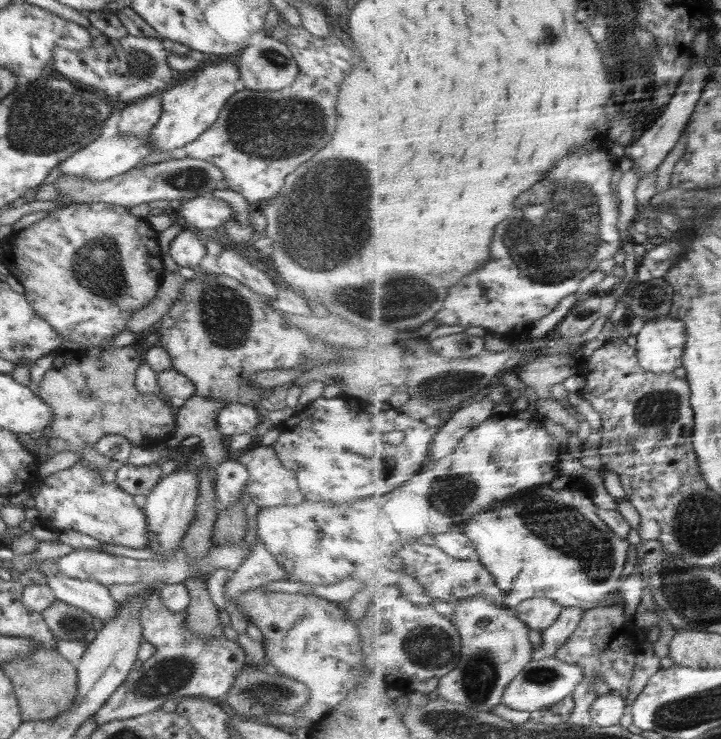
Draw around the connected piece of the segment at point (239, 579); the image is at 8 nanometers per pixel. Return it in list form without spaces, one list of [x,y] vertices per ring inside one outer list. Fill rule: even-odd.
[[[257,534],[256,545],[246,560],[234,571],[232,579],[225,580],[226,607],[224,609],[229,613],[231,626],[237,633],[247,634],[248,622],[242,616],[241,606],[235,603],[235,597],[246,590],[276,580],[288,581],[288,571],[278,563],[270,551],[266,550]]]

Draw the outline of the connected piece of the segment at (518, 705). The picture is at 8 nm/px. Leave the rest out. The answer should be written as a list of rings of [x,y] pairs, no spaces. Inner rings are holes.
[[[556,656],[537,661],[533,660],[526,666],[521,676],[516,677],[506,689],[504,705],[517,710],[534,712],[534,710],[556,704],[566,697],[572,696],[584,677],[586,677],[586,672],[582,666],[570,664],[570,662]]]

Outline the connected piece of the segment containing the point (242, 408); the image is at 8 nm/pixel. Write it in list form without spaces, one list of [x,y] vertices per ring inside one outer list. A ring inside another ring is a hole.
[[[230,403],[220,408],[216,425],[218,425],[218,431],[228,439],[233,434],[252,433],[263,417],[264,413],[259,407]]]

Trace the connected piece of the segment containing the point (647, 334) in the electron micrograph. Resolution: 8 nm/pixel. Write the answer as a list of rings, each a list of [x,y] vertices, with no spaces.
[[[660,318],[647,322],[637,336],[637,354],[648,373],[672,373],[684,365],[688,344],[688,324],[680,318]]]

